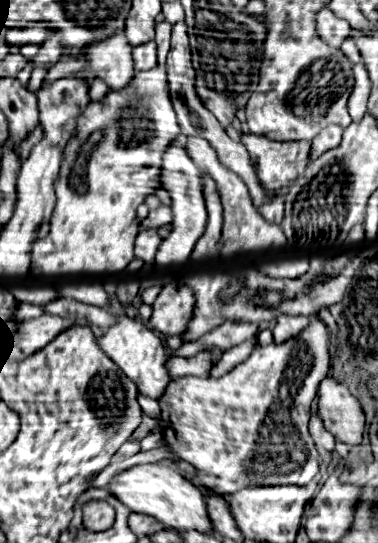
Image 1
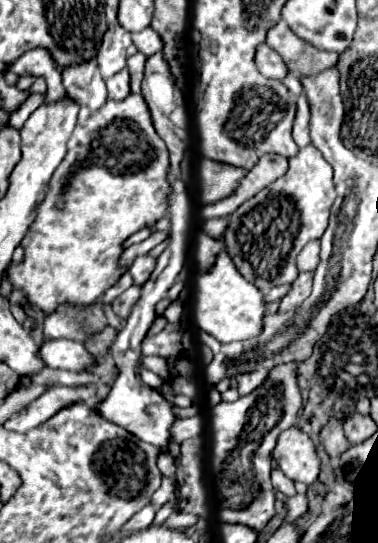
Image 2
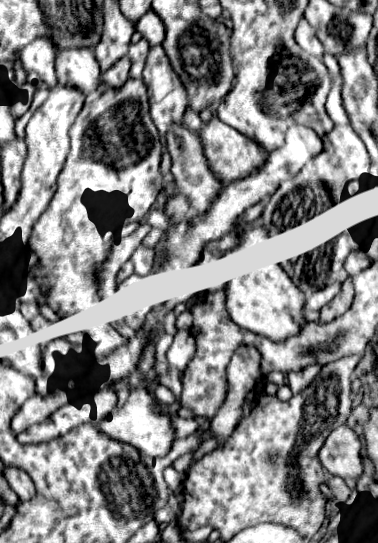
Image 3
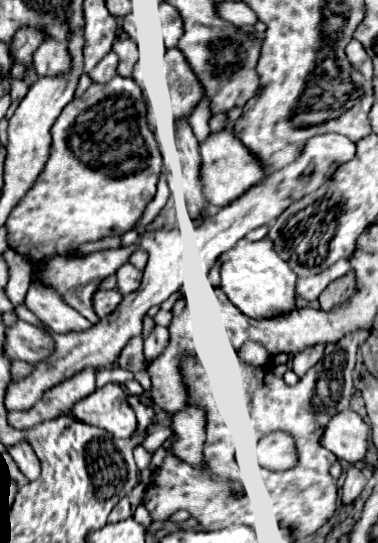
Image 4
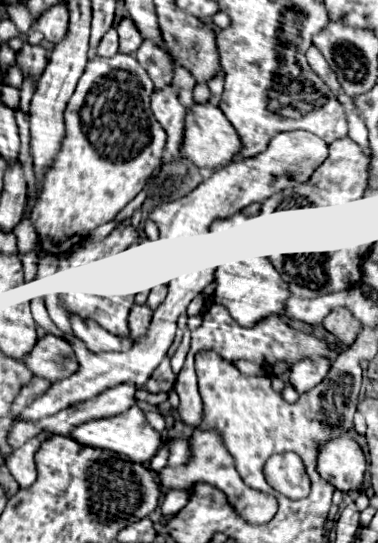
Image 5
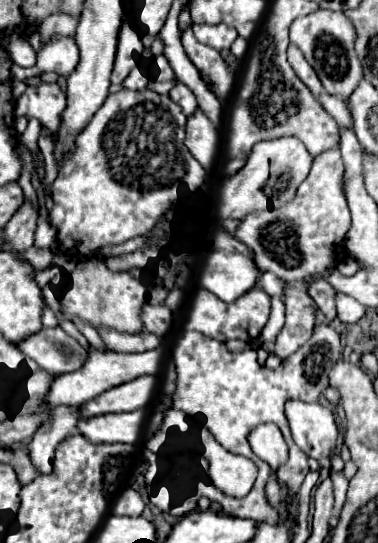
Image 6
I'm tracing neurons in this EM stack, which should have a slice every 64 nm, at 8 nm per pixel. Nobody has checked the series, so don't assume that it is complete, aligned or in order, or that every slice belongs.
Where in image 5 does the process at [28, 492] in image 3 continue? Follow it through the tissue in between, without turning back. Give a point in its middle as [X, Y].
[21, 463]

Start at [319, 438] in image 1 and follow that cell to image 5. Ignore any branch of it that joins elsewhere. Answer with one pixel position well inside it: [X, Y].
[346, 528]

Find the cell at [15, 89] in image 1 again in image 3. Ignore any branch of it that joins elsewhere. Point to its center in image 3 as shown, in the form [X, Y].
[13, 155]

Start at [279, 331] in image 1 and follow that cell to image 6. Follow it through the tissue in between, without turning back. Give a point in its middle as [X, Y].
[305, 240]

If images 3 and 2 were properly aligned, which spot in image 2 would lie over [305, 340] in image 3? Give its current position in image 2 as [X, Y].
[254, 338]

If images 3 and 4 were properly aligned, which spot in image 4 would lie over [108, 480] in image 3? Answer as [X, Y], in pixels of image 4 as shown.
[93, 461]

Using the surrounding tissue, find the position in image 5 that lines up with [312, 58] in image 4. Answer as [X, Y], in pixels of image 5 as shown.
[273, 57]

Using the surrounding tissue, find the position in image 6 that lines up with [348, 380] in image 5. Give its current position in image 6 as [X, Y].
[327, 348]

